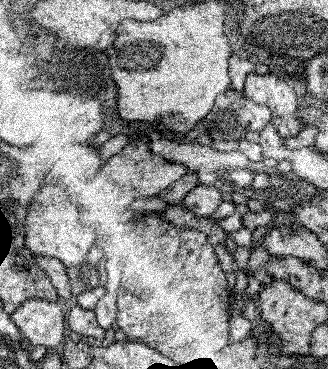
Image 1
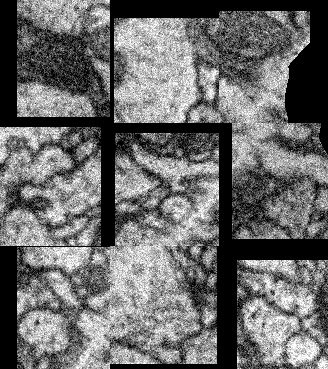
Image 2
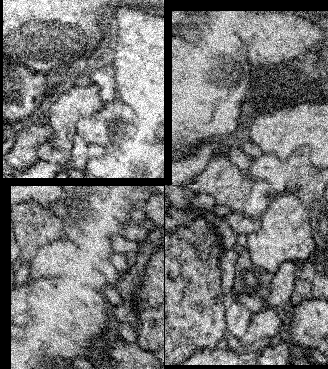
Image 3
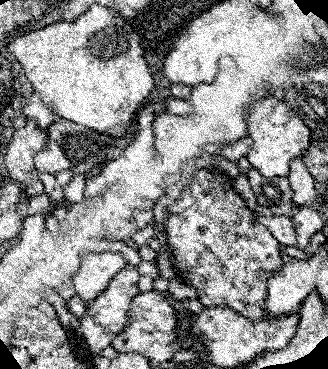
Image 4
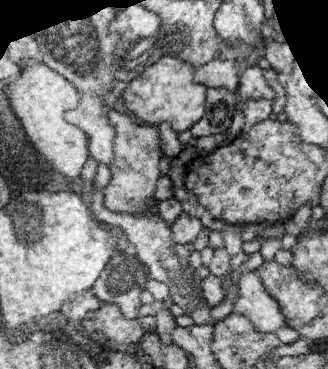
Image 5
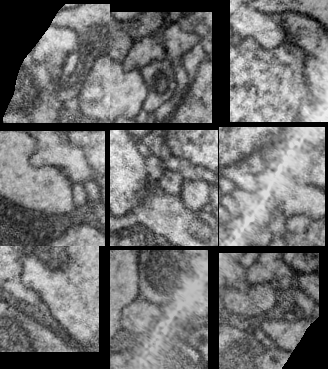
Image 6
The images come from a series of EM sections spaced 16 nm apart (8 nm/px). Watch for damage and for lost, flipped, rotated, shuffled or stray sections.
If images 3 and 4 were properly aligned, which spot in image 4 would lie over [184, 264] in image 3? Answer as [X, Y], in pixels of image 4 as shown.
[208, 212]

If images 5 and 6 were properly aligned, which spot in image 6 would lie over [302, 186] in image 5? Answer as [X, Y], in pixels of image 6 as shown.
[289, 92]

